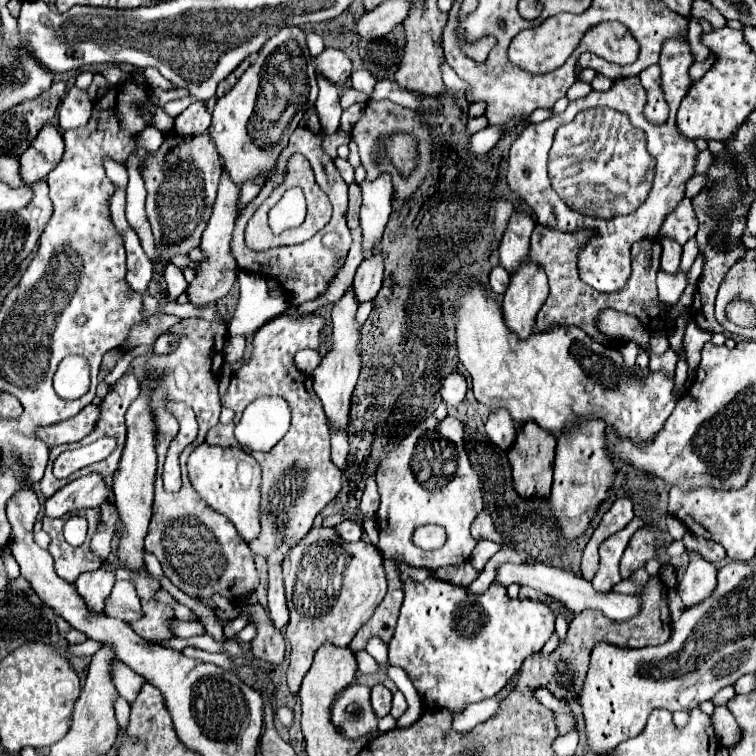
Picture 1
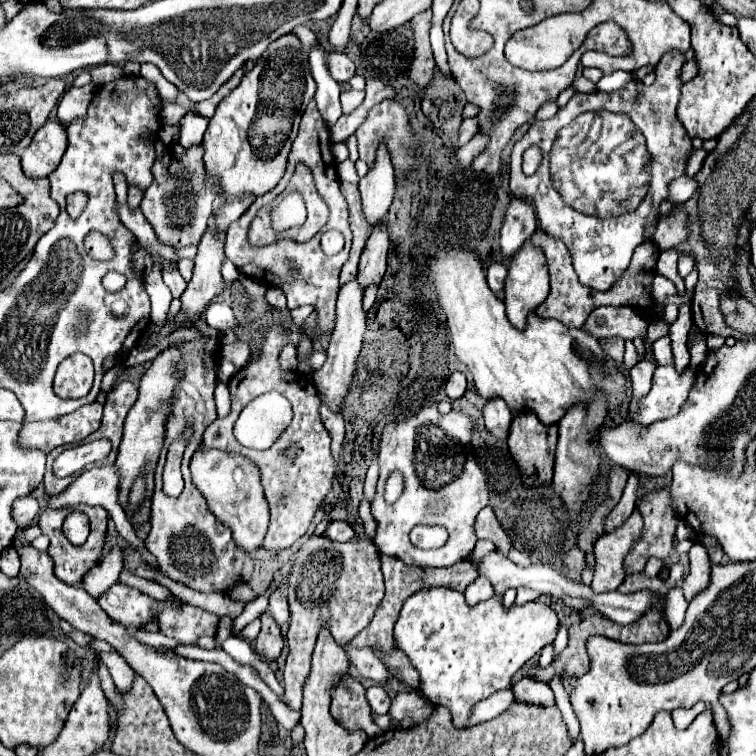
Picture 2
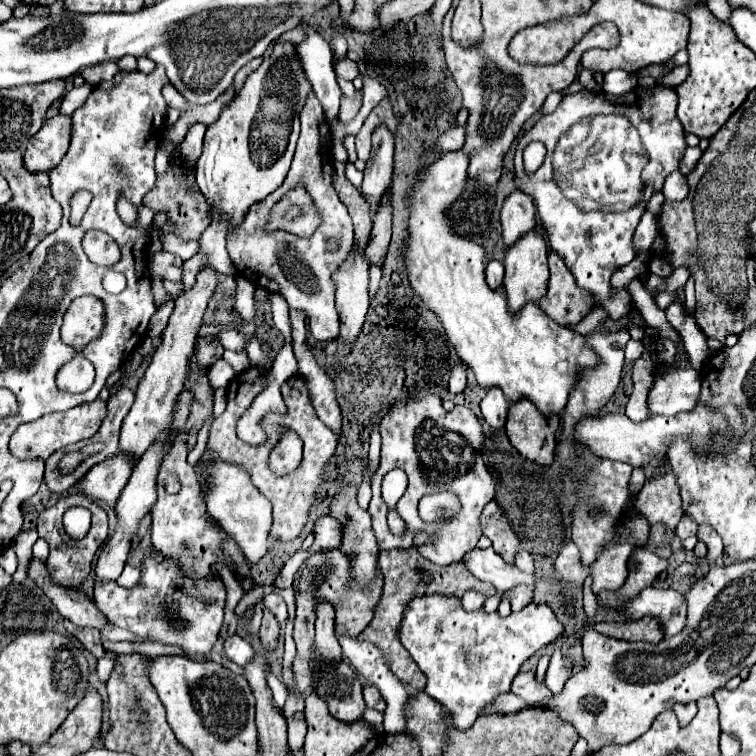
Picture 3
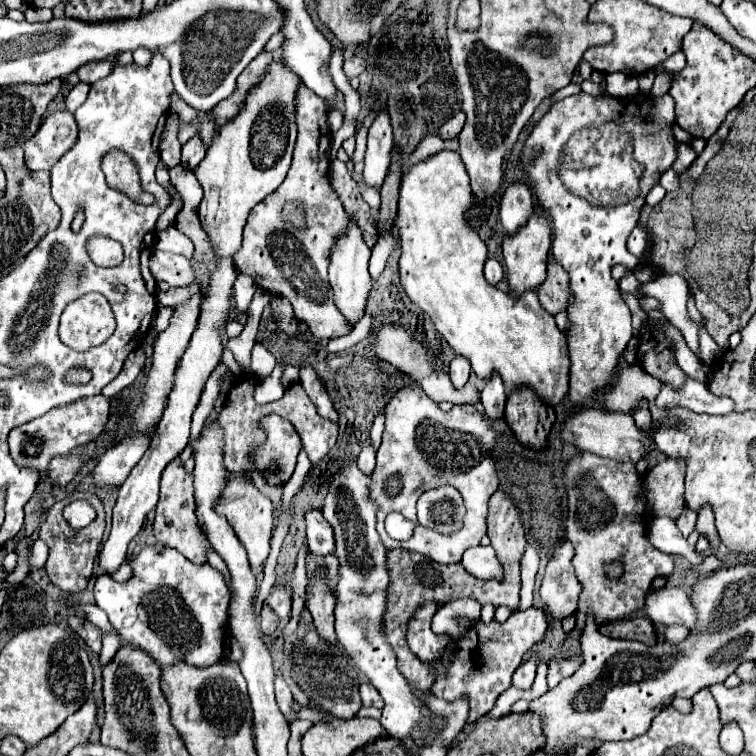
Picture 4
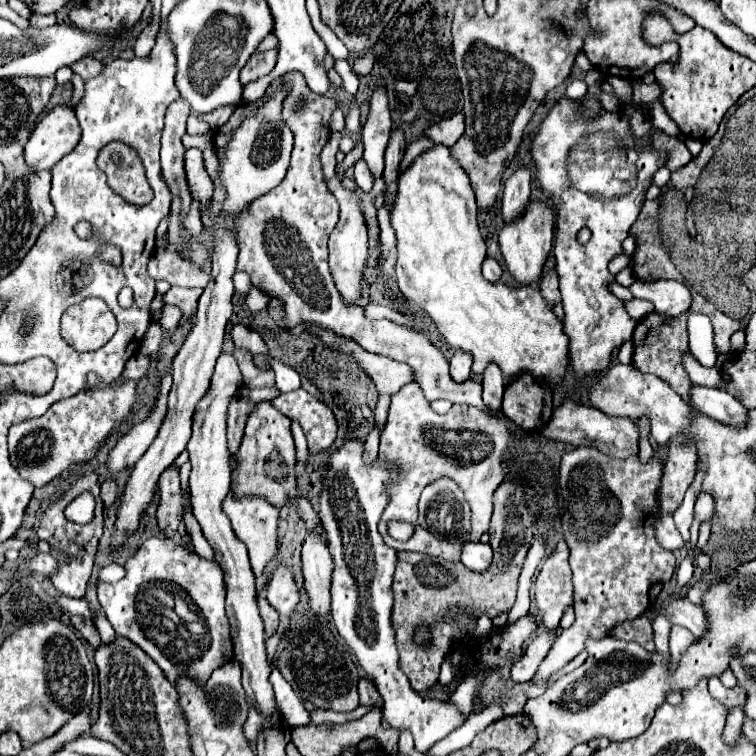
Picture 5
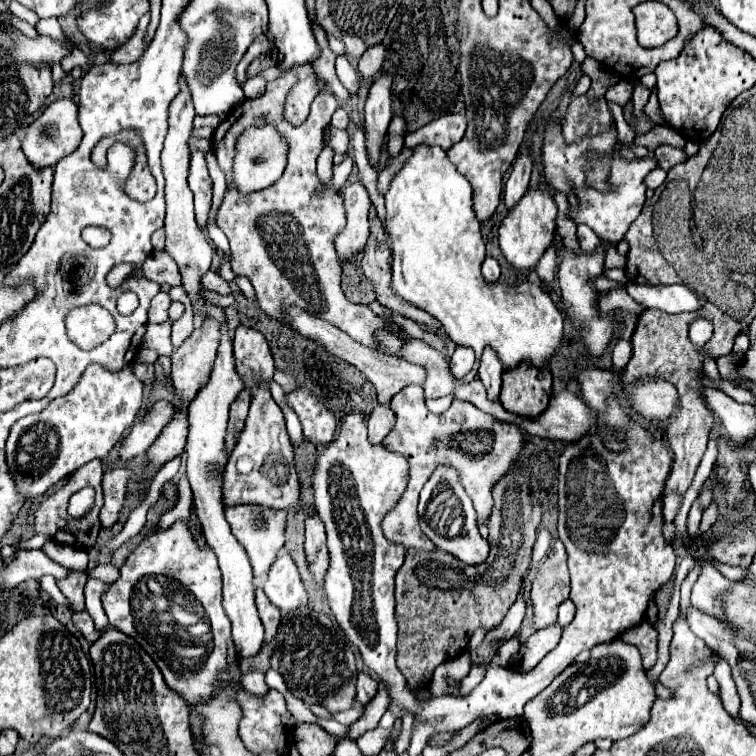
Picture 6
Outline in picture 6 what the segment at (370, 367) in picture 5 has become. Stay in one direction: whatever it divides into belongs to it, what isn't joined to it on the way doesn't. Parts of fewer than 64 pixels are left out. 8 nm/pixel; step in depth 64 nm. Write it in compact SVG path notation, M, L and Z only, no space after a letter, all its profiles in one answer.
M292 306L292 308L288 308L288 314L290 314L290 318L292 318L290 328L294 328L294 330L298 330L302 336L306 336L306 338L310 338L310 340L322 344L330 354L334 354L334 356L338 356L338 358L342 358L342 360L354 364L354 366L376 386L378 402L380 402L380 404L390 404L392 396L394 396L396 392L400 392L404 386L408 386L408 384L422 384L424 378L426 378L426 374L424 374L426 370L424 370L422 366L410 364L410 362L400 360L400 358L396 358L396 356L388 356L386 352L370 350L370 348L358 344L356 340L352 340L352 338L350 338L348 334L344 334L342 330L334 328L332 324L328 324L328 322L324 322L324 320L320 320L320 318L308 314L308 312L304 312L304 310L300 310L300 308L294 308L294 306Z

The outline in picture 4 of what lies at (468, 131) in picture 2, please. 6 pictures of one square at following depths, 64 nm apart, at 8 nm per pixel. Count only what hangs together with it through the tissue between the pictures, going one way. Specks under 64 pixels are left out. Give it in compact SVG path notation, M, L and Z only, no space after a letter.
M426 136L420 142L420 148L416 148L416 152L410 156L410 164L418 164L418 162L434 156L440 150L458 150L458 138L444 140L440 136Z

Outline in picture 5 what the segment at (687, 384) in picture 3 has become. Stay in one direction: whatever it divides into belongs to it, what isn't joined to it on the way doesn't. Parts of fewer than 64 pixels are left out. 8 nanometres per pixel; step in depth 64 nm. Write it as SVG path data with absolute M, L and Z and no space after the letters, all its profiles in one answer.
M692 386L690 388L690 398L688 404L706 414L712 416L732 428L738 428L740 424L746 422L746 408L730 394L718 388L706 388L706 386Z

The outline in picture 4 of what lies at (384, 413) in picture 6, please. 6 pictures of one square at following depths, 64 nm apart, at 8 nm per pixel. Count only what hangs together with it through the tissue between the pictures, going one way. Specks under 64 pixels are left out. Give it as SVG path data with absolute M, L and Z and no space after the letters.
M366 446L358 456L358 468L368 476L368 474L372 474L374 466L376 466L376 452L372 446Z

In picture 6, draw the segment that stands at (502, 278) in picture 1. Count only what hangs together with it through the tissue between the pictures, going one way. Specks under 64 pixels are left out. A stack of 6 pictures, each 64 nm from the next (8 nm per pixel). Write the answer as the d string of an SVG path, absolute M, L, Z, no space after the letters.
M486 258L484 264L482 264L482 276L488 280L488 282L496 282L500 278L500 266L494 258Z

